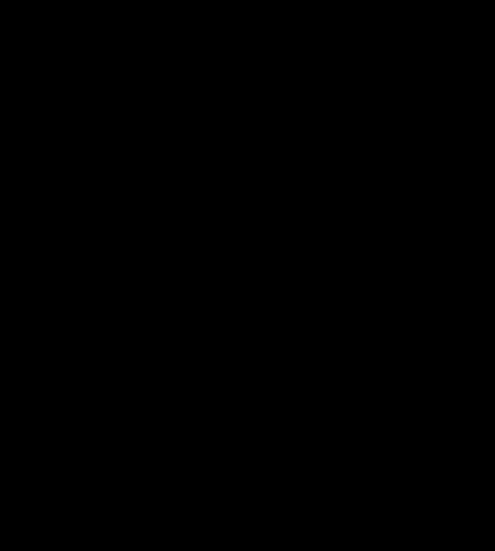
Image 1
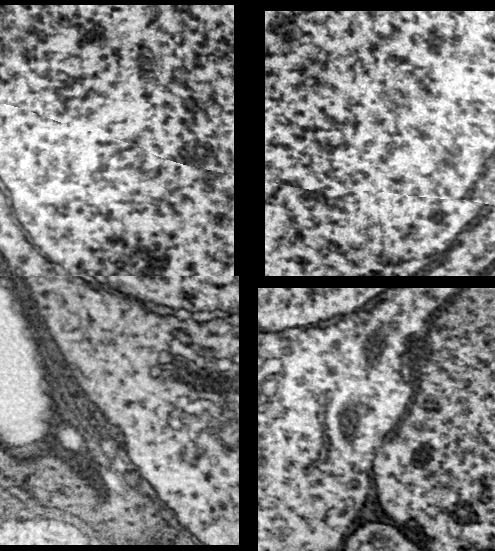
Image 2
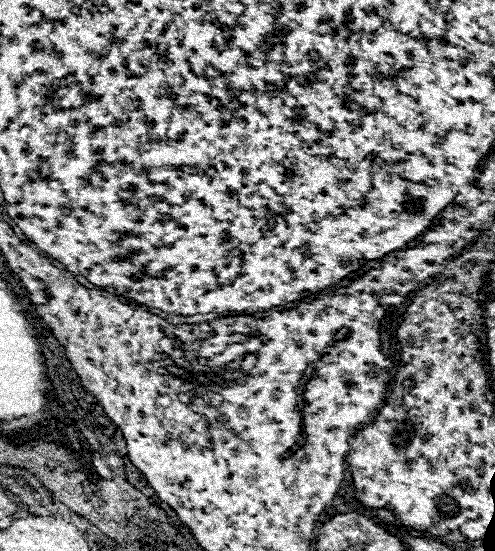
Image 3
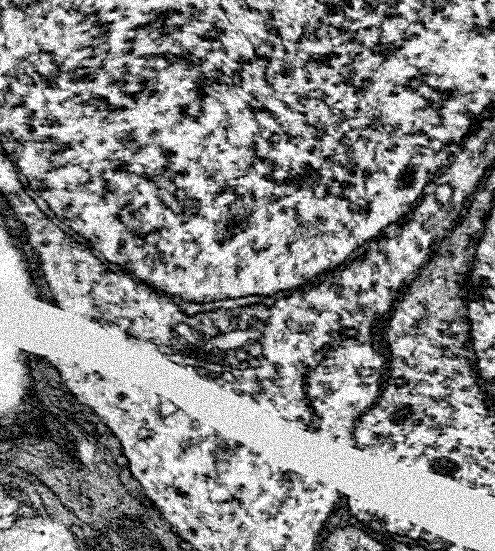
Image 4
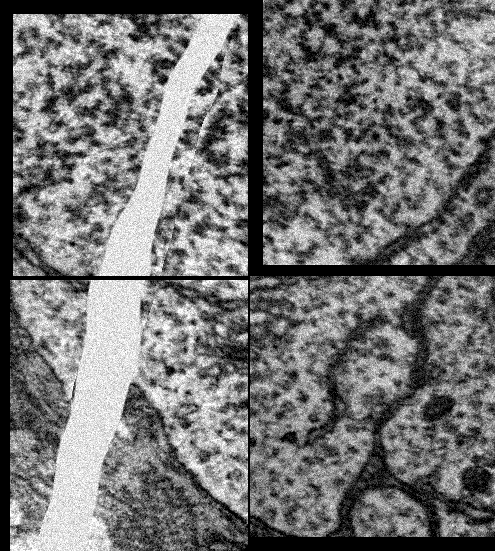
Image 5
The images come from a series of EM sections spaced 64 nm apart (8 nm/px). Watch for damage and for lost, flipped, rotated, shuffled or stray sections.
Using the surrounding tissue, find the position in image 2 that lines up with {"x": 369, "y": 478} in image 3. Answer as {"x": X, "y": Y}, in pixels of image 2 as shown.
{"x": 393, "y": 489}

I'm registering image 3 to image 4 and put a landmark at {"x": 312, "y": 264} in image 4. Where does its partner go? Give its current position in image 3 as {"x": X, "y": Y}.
{"x": 303, "y": 281}

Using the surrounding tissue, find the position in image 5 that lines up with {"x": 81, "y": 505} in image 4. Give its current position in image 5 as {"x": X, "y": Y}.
{"x": 117, "y": 493}

